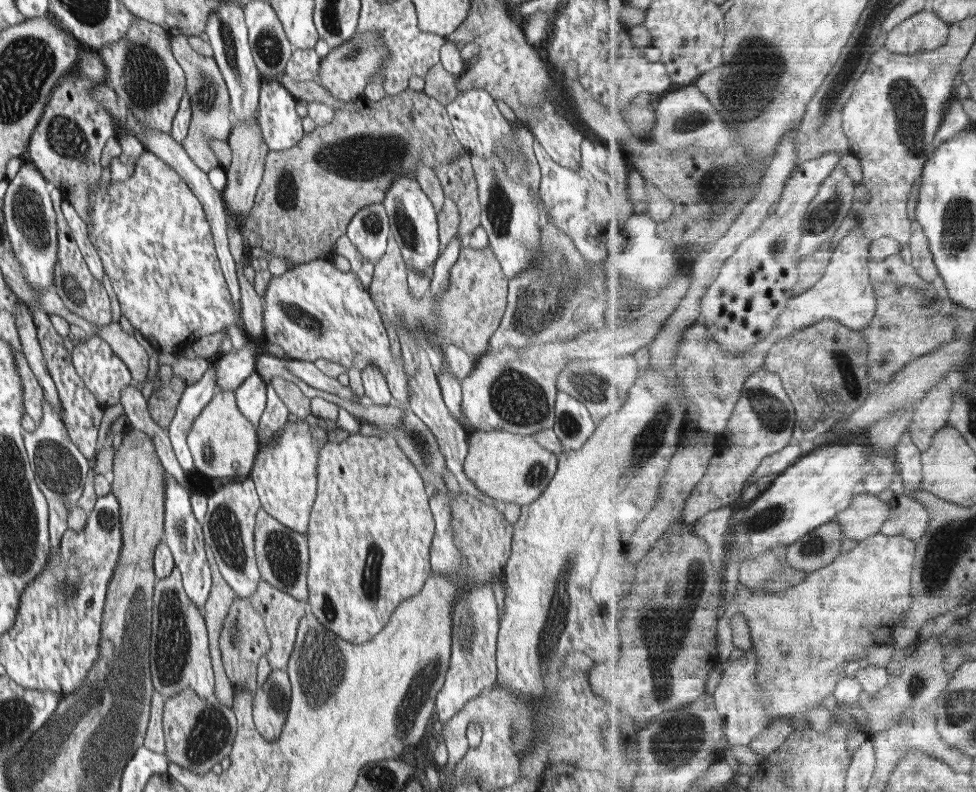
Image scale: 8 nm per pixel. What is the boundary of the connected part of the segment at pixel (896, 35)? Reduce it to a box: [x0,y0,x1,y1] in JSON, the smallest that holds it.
[885,10,953,54]

